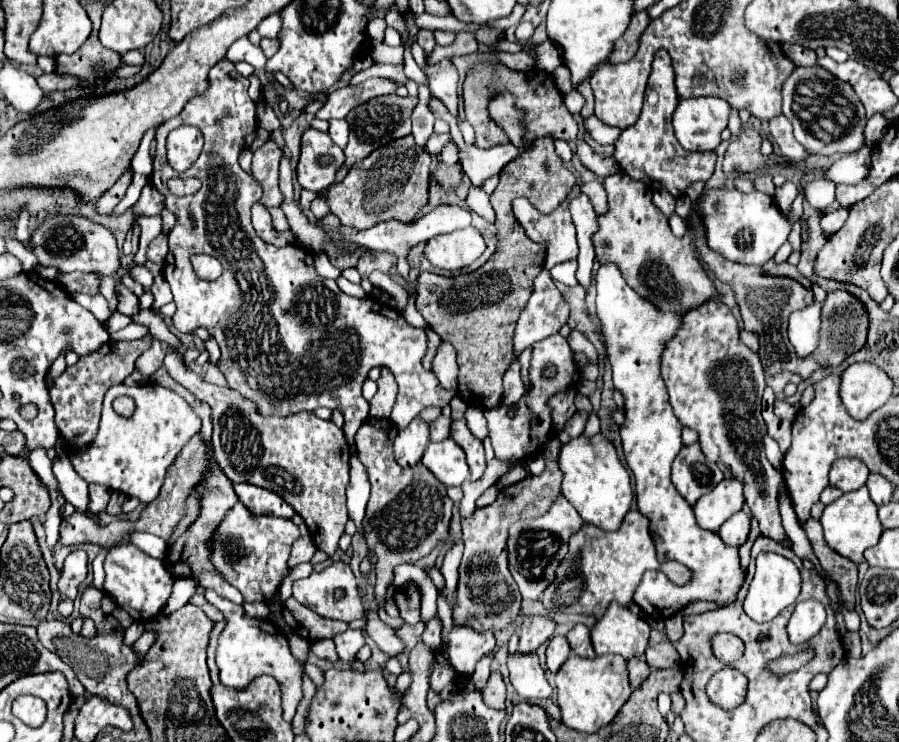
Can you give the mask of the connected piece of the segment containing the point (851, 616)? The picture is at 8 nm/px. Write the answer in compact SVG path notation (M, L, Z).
M847 609L842 610L845 627L848 631L859 631L860 618L856 611L849 611Z

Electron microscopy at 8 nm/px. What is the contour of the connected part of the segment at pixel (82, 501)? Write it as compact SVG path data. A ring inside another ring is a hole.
M58 457L54 461L54 475L58 477L60 491L68 503L76 507L76 511L88 511L88 483L74 471L72 461L68 457Z

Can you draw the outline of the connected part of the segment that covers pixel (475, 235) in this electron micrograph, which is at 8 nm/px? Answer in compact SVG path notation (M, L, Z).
M466 227L452 233L442 233L426 241L426 259L440 269L462 269L474 263L486 245L482 235L474 227Z

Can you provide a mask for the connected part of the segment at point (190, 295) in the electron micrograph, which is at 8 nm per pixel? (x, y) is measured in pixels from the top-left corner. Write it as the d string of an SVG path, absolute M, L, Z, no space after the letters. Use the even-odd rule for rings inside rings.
M222 61L210 71L210 89L204 93L204 97L194 97L188 101L188 105L182 109L174 121L166 121L156 131L156 155L154 155L154 171L150 177L150 183L166 197L164 205L168 211L176 215L176 225L168 233L168 259L164 261L164 277L170 283L176 313L174 313L174 325L180 333L192 333L198 325L202 325L220 345L220 359L218 369L226 377L228 387L236 389L242 397L254 401L258 405L258 413L264 417L278 415L288 417L292 413L300 411L314 411L318 407L330 407L338 409L346 417L346 439L352 445L354 435L358 427L366 421L368 415L368 403L362 397L362 383L372 367L388 367L398 383L398 399L396 399L390 421L398 429L408 427L408 423L424 409L424 407L446 407L454 397L460 397L458 391L444 389L436 377L422 367L422 359L428 349L428 337L424 331L410 327L404 317L372 299L366 297L352 297L338 289L336 281L324 279L314 269L314 255L300 245L286 245L286 247L274 247L266 245L258 233L254 231L250 223L250 207L260 199L262 189L256 185L254 177L248 175L238 165L238 155L244 149L244 137L252 131L256 131L256 105L248 95L250 81L236 73L232 61ZM180 125L196 125L204 133L204 157L214 155L216 161L202 161L200 159L190 167L186 173L174 171L166 161L166 133L168 129L180 127ZM172 177L198 177L202 181L202 187L188 197L176 197L168 191L166 181ZM192 255L210 255L220 259L224 273L216 281L202 281L194 275L190 257Z

